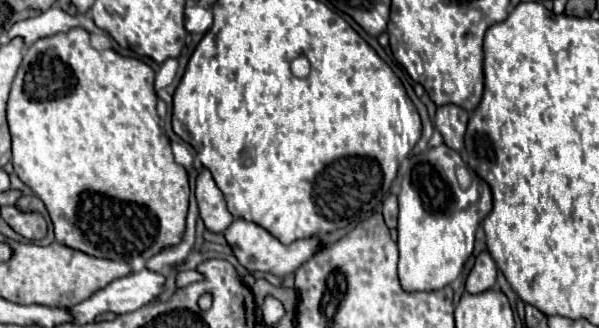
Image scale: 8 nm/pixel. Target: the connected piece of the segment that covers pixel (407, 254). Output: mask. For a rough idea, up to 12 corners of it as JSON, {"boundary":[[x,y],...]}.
{"boundary":[[446,144],[402,178],[398,276],[406,292],[452,284],[492,210],[462,190]]}

